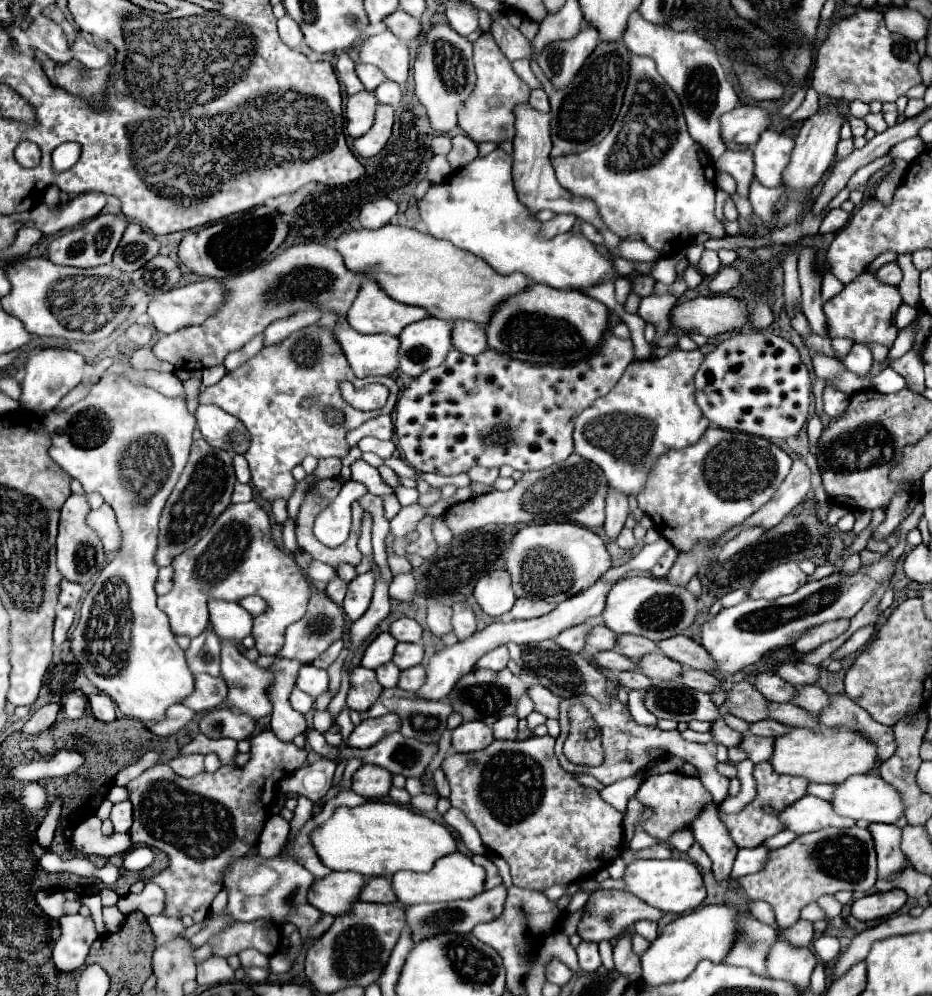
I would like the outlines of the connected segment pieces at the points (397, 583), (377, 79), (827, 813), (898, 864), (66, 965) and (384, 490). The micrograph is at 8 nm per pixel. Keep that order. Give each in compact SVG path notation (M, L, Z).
M410 572L408 574L393 574L392 584L388 590L390 598L396 598L403 602L416 602L414 592L416 592L416 582Z
M358 64L356 74L368 92L372 92L378 84L384 82L384 74L376 66L370 66L370 64Z
M804 796L792 806L784 808L780 814L780 820L784 822L786 830L792 830L796 834L808 834L812 830L822 830L824 826L836 826L836 828L848 828L856 822L852 818L838 816L832 810L832 804L816 798L816 796Z
M870 824L868 828L878 852L878 880L892 880L904 870L906 856L900 850L902 830L894 824Z
M62 916L60 918L62 936L54 944L52 960L58 970L62 972L74 972L78 970L92 946L92 942L98 938L96 924L92 916Z
M356 460L356 462L352 464L352 478L354 478L356 482L366 484L368 492L372 492L372 494L376 494L376 496L382 496L382 494L390 494L390 492L392 492L392 488L382 482L378 470L372 468L370 464L362 462L362 460Z

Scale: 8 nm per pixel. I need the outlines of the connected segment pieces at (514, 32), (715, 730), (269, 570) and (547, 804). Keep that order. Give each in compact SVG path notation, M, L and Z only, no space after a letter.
M504 12L492 14L492 36L508 60L530 60L532 58L532 42L520 34L518 28L508 24L508 16Z
M716 720L716 722L714 722L714 726L712 726L712 736L714 736L714 742L724 744L726 748L738 746L738 744L742 742L742 738L744 738L744 734L728 728L728 726L724 724L724 720Z
M256 500L230 504L196 546L174 558L174 588L158 598L158 608L168 614L174 632L194 638L200 630L208 630L208 626L212 626L208 616L210 600L238 602L244 596L256 594L268 600L268 610L256 616L252 626L256 648L260 654L280 652L280 646L284 646L286 626L300 620L308 610L310 582L298 570L294 560L278 550L270 530L270 518Z
M532 736L528 740L494 740L488 748L470 754L450 754L440 766L450 782L450 802L462 810L480 832L484 846L502 856L512 874L512 882L526 890L546 890L554 884L572 884L610 866L622 850L622 814L612 808L598 790L582 786L572 772L566 772L554 754L552 736Z

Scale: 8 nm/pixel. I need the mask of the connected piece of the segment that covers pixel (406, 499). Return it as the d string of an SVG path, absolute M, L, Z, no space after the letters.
M396 486L396 488L394 488L394 494L398 496L398 500L400 500L400 504L402 504L402 506L408 506L408 504L412 504L412 502L416 502L416 500L418 500L418 490L416 490L416 488Z

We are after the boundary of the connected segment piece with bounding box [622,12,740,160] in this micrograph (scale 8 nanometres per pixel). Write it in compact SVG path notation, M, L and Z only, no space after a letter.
M638 12L628 18L622 42L632 54L648 56L656 62L660 76L668 82L668 86L672 86L672 90L676 90L676 96L680 98L690 136L700 142L714 160L718 160L726 152L726 146L720 140L720 116L734 110L740 100L718 60L716 46L698 32L674 32L668 26L658 26L644 20Z

